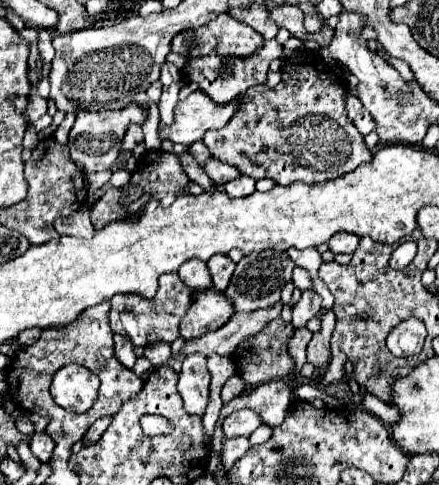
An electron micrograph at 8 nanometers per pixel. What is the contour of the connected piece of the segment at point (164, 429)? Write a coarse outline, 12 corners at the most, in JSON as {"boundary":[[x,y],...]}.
{"boundary":[[144,415],[140,425],[149,436],[167,434],[172,423],[160,415]]}

